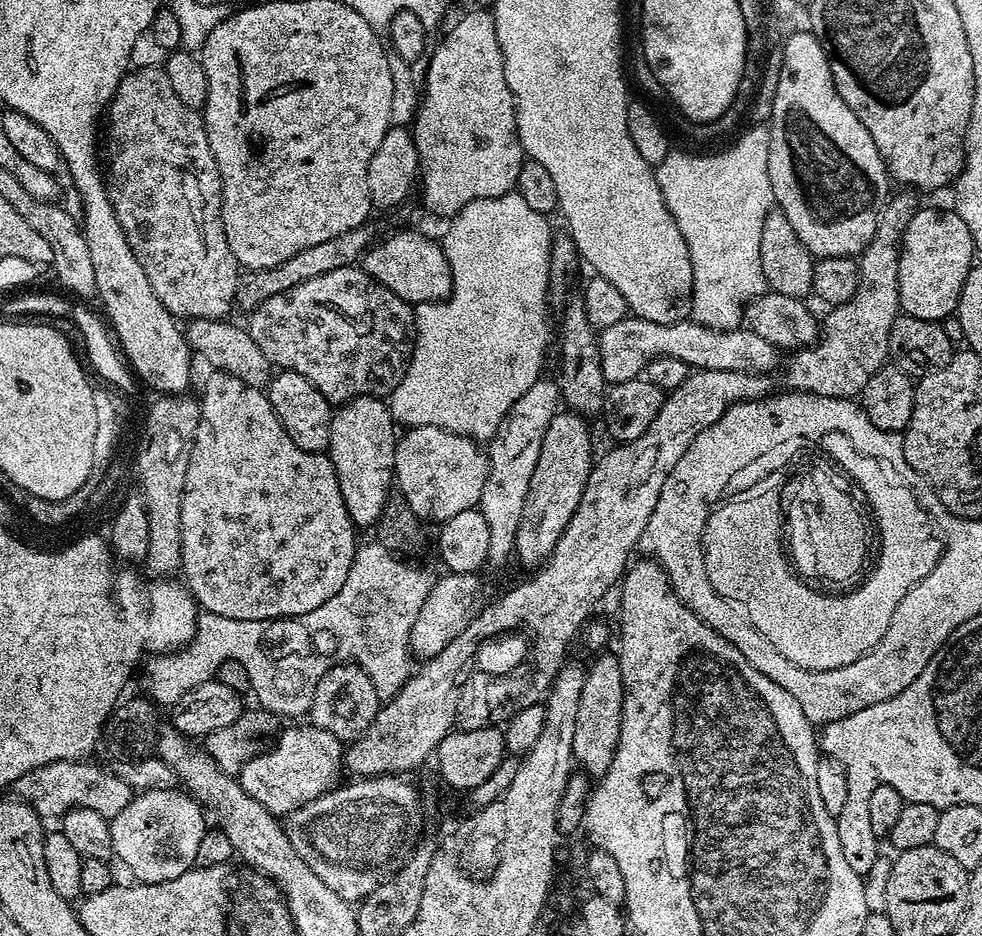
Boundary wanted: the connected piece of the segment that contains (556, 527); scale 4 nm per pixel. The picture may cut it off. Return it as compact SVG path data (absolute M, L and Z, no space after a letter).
M560 410L550 426L546 426L538 466L534 466L530 494L526 494L526 507L522 509L522 522L518 526L515 555L520 556L524 564L543 565L562 538L571 516L578 510L579 500L594 465L588 424L589 421L577 412Z

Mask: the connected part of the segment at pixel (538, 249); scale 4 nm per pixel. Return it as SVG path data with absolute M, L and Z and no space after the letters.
M513 190L505 196L494 198L478 198L472 200L462 210L451 217L448 233L442 239L442 247L446 258L450 262L452 270L452 295L446 300L437 300L431 304L415 305L416 313L416 345L412 351L412 361L408 363L406 374L402 382L393 390L391 396L387 397L386 403L393 421L405 429L420 428L422 426L438 426L451 432L457 432L463 436L470 436L477 442L491 441L492 435L500 420L530 390L534 381L541 379L540 367L544 364L544 351L548 348L548 259L552 256L552 241L554 231L550 225L549 217L538 214L538 210L530 210L526 202L522 202L519 192Z

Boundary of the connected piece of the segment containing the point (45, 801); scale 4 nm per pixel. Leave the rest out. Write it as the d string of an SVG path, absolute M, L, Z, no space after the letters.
M56 760L53 764L32 768L10 785L15 799L26 802L45 822L59 821L72 808L95 810L109 822L132 801L134 789L115 771L106 772L88 762Z

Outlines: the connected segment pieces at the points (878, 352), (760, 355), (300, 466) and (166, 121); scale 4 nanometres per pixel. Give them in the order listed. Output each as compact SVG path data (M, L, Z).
M893 195L891 199L885 203L884 209L880 211L880 221L878 226L874 230L874 238L870 238L870 242L864 247L863 252L858 257L858 263L860 266L860 277L858 278L858 290L854 292L854 298L850 298L850 302L846 302L842 306L831 309L827 314L828 317L823 317L822 320L822 335L815 345L811 348L802 348L795 353L796 356L788 364L788 380L793 389L797 392L813 392L816 396L832 396L835 400L842 400L845 398L859 397L861 390L866 386L866 382L870 382L870 378L876 373L876 371L882 367L885 367L888 360L888 335L890 334L890 326L896 321L897 316L901 315L902 309L900 307L900 295L898 294L898 262L900 261L899 247L904 239L904 231L906 226L910 222L912 215L918 210L918 203L912 196L896 196Z
M639 318L614 322L614 326L599 329L596 355L600 358L602 374L609 385L637 379L644 367L660 356L673 356L684 360L693 369L709 372L746 372L768 374L780 364L781 349L775 348L766 338L758 338L752 329L742 326L729 332L709 330L691 319L679 324L654 324Z
M219 370L211 373L212 377L204 384L204 393L199 393L200 425L196 438L192 442L190 466L186 470L186 486L182 494L182 554L180 555L180 572L184 576L183 583L192 594L193 600L205 612L213 612L223 618L268 620L283 616L310 614L312 610L330 602L338 590L342 590L342 582L350 574L350 566L354 562L354 554L358 547L358 529L352 523L352 516L346 510L346 502L342 498L342 490L338 486L336 471L327 455L318 452L304 452L286 434L280 416L274 414L267 395L254 386L246 386L242 378L234 378L229 372Z
M156 66L156 68L140 68L137 72L132 70L125 71L124 75L119 77L116 85L114 95L110 100L110 113L112 112L112 125L108 128L108 144L112 147L112 157L108 160L108 172L106 168L106 187L108 190L108 199L114 208L114 214L118 218L118 226L122 226L122 234L126 234L126 242L130 242L130 250L134 250L134 258L138 258L138 262L142 266L142 270L146 270L146 278L150 278L150 286L154 286L154 294L158 294L158 302L162 302L162 306L166 306L168 313L174 317L179 318L184 322L191 322L194 320L222 320L229 314L228 311L233 311L236 302L236 291L240 285L240 277L242 275L242 265L234 258L234 254L230 250L230 242L226 242L226 234L224 233L224 223L222 222L222 214L220 213L220 195L222 194L222 186L220 185L220 175L216 169L214 162L214 154L210 150L210 142L208 135L204 129L203 115L197 109L186 106L178 98L178 94L174 94L174 86L170 86L170 78L164 73L163 67Z

